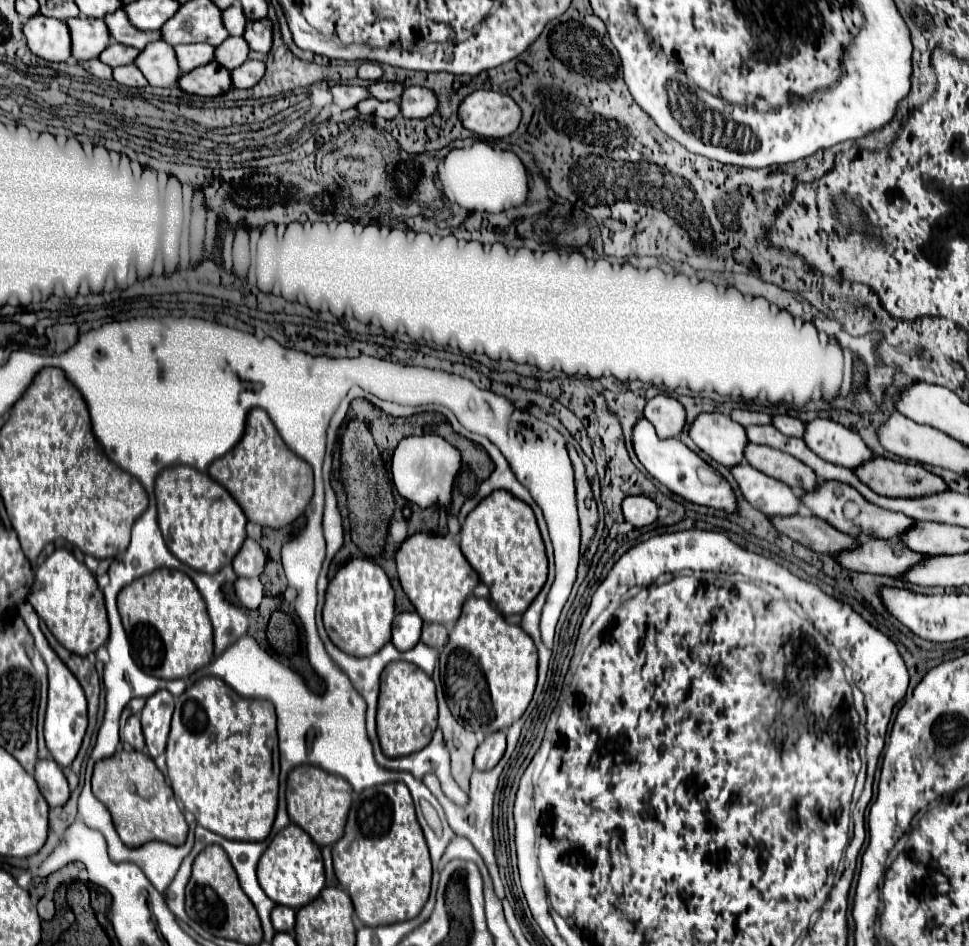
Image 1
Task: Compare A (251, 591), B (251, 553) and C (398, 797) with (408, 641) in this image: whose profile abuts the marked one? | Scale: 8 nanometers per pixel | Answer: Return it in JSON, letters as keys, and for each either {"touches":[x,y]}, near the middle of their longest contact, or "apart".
{"A":"apart","B":"apart","C":"apart"}

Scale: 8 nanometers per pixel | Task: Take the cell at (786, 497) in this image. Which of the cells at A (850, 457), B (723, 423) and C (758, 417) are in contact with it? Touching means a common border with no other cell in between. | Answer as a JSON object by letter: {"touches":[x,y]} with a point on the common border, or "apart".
{"A":"apart","B":{"touches":[737,464]},"C":"apart"}

